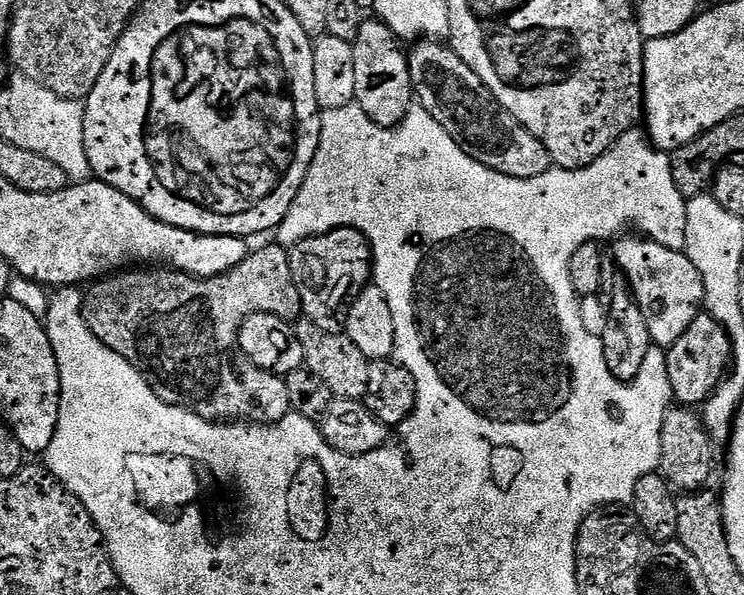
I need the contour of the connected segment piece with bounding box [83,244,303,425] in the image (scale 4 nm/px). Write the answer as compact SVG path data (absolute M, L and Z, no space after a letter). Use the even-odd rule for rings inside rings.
M272 244L272 246L266 246L258 250L253 249L248 254L246 259L240 262L238 266L232 267L228 272L220 276L212 276L208 280L201 280L197 277L186 276L175 270L124 270L119 274L109 274L95 281L95 283L93 283L91 287L84 292L83 313L86 326L90 331L92 331L94 338L101 340L110 350L114 350L114 354L118 354L122 358L126 358L126 362L130 362L140 372L143 372L145 377L151 381L152 390L156 393L156 396L160 400L175 402L179 407L185 407L189 410L194 409L204 420L210 420L213 422L243 422L246 424L255 423L270 425L288 416L292 410L292 395L288 389L285 379L281 375L271 374L270 372L262 370L253 365L251 362L245 363L244 374L237 375L228 367L223 366L222 360L219 357L220 354L216 351L216 344L222 350L228 350L230 348L233 349L237 343L240 326L243 324L245 318L250 317L250 315L270 314L285 320L293 320L292 318L296 317L298 314L301 315L302 311L303 304L300 300L295 280L292 279L291 272L289 270L288 252L285 250L285 247L279 244ZM201 298L208 299L208 304L210 306L208 316L212 320L212 332L214 336L210 331L206 330L204 325L202 325L206 318L203 310L201 309Z

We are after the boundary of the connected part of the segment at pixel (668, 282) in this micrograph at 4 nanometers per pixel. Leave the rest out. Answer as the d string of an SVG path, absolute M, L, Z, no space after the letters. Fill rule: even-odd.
M632 234L621 235L612 244L617 243L612 248L612 256L616 259L617 266L624 271L624 275L622 275L623 279L626 281L631 295L638 301L639 308L644 313L644 319L647 321L651 339L657 345L671 346L682 335L685 328L692 327L694 321L697 319L696 311L701 311L702 301L704 299L702 278L686 255L680 252L672 252L652 239L638 238L642 240L635 240L630 235Z

